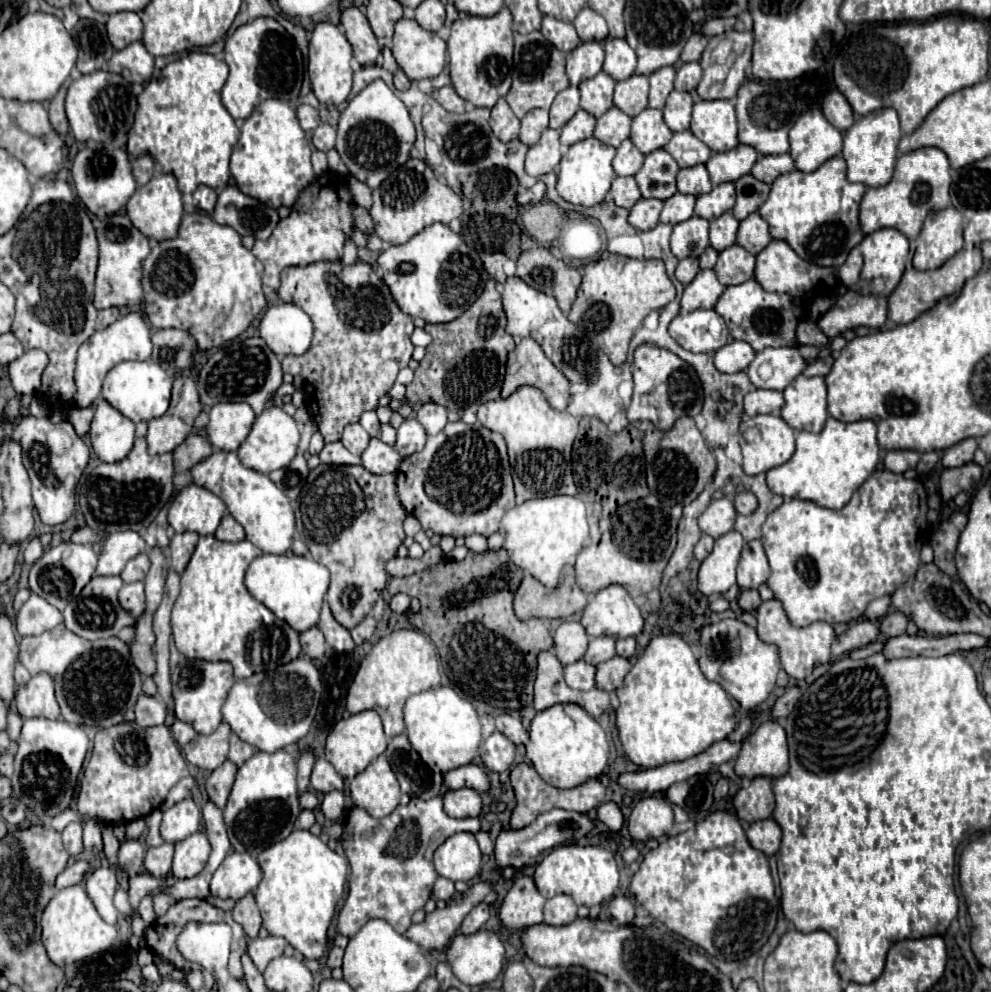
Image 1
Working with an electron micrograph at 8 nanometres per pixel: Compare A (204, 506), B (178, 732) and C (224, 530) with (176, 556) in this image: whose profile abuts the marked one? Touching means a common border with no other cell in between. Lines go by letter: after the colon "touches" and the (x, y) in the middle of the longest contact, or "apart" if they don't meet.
A: touches (191, 531)
B: apart
C: apart

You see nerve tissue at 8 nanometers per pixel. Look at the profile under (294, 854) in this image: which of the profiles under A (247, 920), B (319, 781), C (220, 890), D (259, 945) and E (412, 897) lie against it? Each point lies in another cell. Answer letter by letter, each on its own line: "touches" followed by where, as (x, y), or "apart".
A: touches (259, 910)
B: apart
C: touches (261, 873)
D: touches (278, 936)
E: touches (348, 874)

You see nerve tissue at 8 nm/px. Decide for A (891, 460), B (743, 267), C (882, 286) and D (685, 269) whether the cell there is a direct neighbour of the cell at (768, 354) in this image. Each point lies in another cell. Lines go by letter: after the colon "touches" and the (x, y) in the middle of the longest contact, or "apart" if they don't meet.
A: apart
B: apart
C: apart
D: apart

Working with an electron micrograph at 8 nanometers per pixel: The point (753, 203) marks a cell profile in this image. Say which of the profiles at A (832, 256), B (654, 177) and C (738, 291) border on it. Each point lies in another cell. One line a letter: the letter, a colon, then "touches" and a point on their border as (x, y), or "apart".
A: touches (766, 199)
B: apart
C: apart

